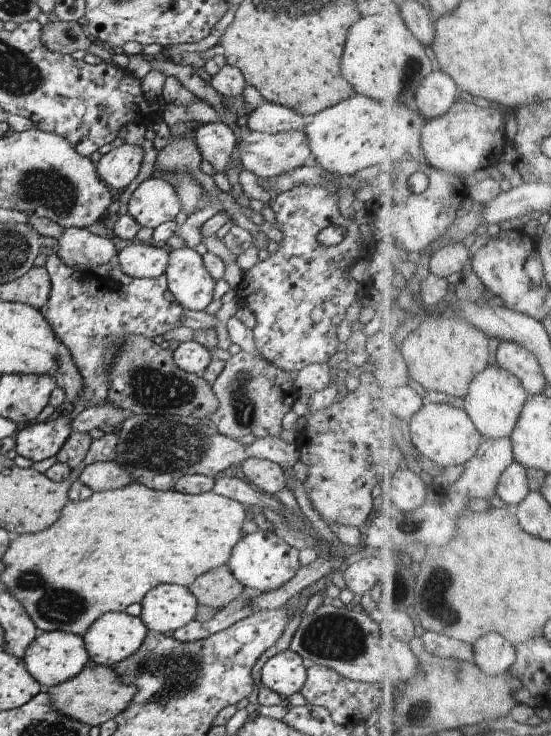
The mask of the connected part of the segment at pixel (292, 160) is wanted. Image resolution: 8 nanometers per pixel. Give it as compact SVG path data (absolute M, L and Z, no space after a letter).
M305 129L291 130L276 134L246 131L239 137L236 148L237 159L241 166L253 172L257 177L277 177L296 170L312 162L308 135Z

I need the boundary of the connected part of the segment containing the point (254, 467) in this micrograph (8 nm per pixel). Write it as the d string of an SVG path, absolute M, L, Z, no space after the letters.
M258 456L246 459L242 472L253 486L270 495L282 490L287 483L284 469L278 463Z

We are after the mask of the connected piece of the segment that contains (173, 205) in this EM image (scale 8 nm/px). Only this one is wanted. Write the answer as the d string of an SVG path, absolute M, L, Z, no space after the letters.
M149 178L140 183L128 202L128 212L142 227L151 229L175 220L182 211L181 193L161 179Z

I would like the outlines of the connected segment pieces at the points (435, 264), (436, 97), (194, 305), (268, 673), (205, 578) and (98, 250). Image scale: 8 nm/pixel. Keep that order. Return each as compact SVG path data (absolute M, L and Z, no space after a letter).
M452 243L441 251L438 251L430 260L431 274L444 278L454 276L456 272L461 272L470 266L473 260L470 247L463 243Z
M445 70L434 71L416 93L416 107L429 120L444 116L458 102L461 84Z
M186 246L170 250L164 276L167 278L167 290L183 308L204 310L213 301L213 290L217 282L206 270L203 256L196 250Z
M290 649L269 658L262 666L260 674L262 686L267 686L284 698L299 692L307 675L302 659L297 652Z
M228 564L217 566L201 574L187 588L197 598L198 604L218 609L240 597L245 589L234 578Z
M63 227L54 252L71 269L81 273L92 273L96 266L110 262L118 254L118 246L107 237L94 235L87 229Z

